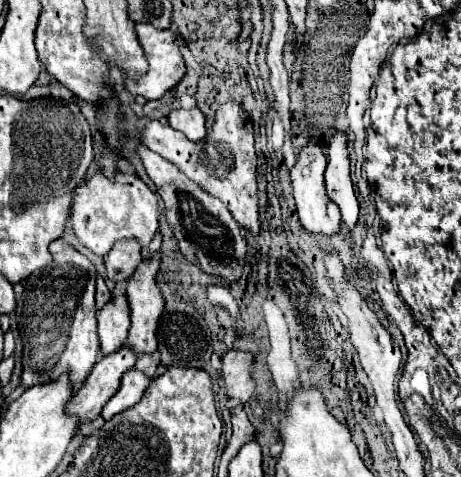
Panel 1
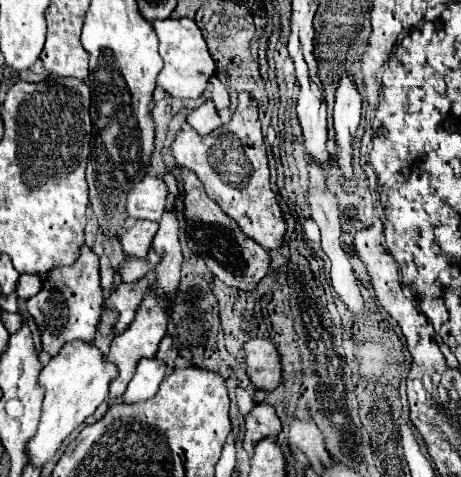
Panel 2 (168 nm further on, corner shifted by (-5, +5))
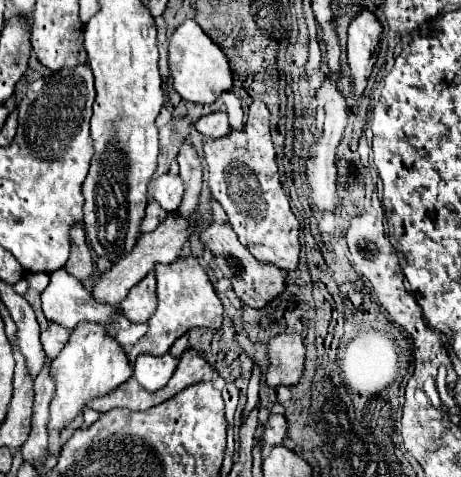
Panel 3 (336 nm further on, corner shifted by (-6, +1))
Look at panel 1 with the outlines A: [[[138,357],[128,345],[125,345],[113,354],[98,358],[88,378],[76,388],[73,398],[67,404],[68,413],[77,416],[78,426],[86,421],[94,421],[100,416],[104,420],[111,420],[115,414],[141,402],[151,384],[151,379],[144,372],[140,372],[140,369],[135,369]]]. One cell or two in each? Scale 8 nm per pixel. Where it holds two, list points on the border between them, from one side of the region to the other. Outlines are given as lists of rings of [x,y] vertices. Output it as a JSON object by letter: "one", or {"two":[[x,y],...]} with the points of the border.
{"A":{"two":[[134,369],[129,369],[120,378],[118,389],[101,408],[101,415]]}}

